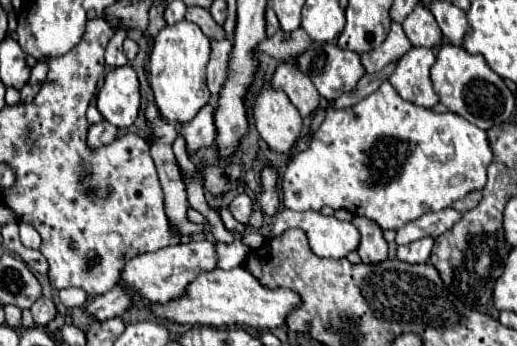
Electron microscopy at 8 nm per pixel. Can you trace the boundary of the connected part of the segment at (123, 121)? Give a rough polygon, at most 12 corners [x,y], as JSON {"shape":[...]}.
{"shape":[[132,66],[106,74],[96,106],[128,128],[138,118],[140,84]]}

